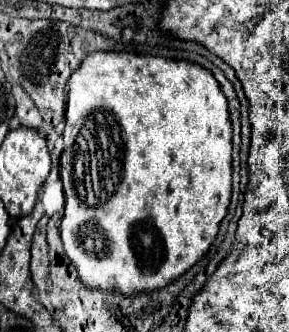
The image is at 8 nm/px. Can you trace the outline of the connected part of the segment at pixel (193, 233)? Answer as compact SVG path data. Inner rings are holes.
M101 51L85 57L81 67L67 79L67 111L65 111L65 149L61 153L61 181L65 193L65 213L61 219L61 241L65 255L75 265L81 283L89 289L99 289L107 293L119 291L123 297L151 293L155 289L167 287L171 281L179 279L189 271L211 247L217 237L219 223L227 215L231 199L231 121L227 99L215 81L215 77L189 61L173 61L163 57L135 57L125 51Z

